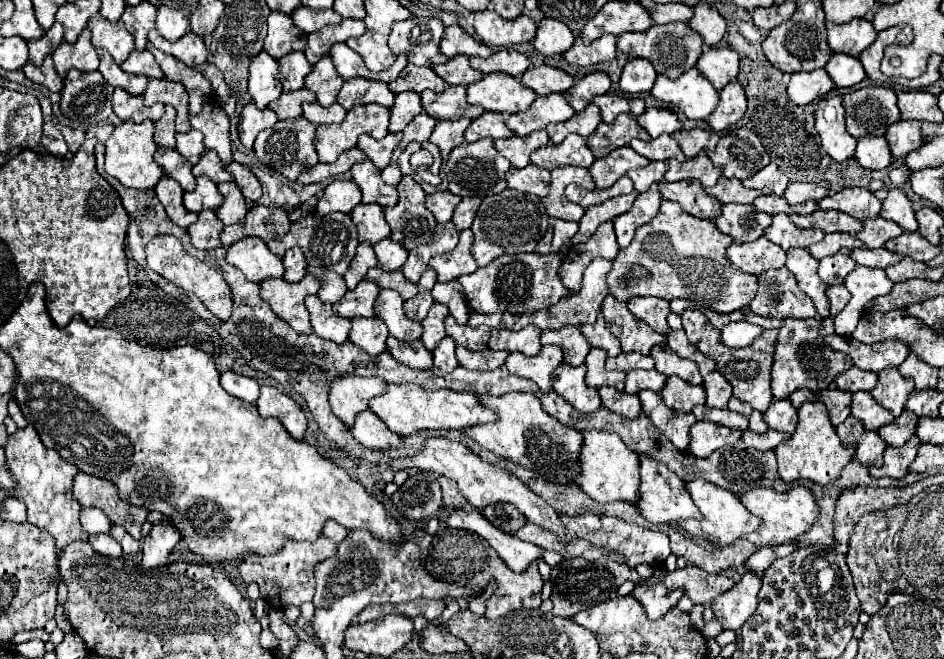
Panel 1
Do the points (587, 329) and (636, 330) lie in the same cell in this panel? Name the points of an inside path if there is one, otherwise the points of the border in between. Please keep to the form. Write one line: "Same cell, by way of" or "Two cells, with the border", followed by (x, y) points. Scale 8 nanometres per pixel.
Two cells, with the border (601, 311), (602, 317), (604, 317), (606, 325), (609, 327), (609, 330), (614, 334), (614, 337), (618, 338), (622, 351)

